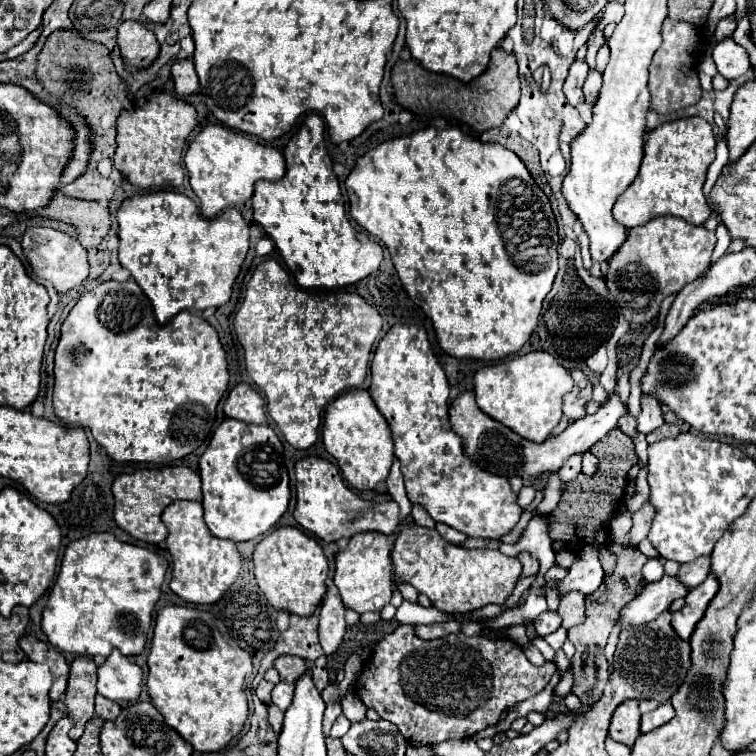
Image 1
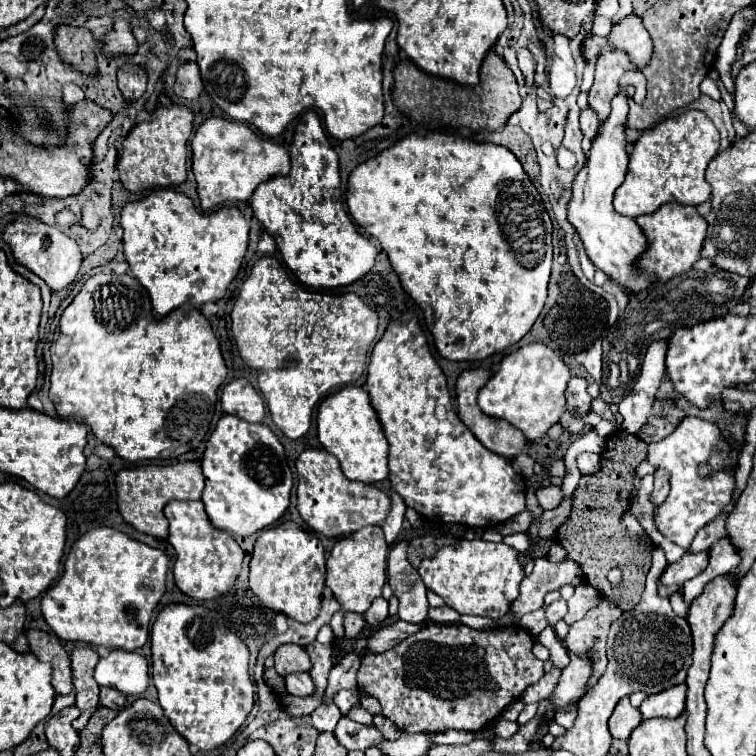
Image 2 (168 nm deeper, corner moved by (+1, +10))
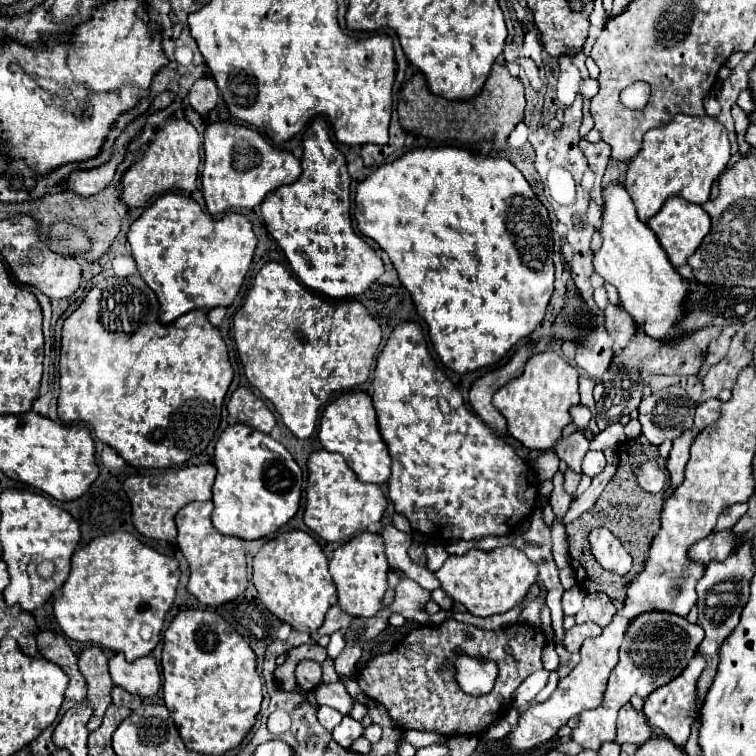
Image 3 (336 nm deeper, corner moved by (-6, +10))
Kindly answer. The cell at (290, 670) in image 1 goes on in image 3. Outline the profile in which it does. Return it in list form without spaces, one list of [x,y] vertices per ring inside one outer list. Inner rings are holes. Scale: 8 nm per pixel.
[[[300,660],[298,662],[296,680],[304,692],[310,692],[312,688],[316,688],[320,682],[320,676],[322,676],[322,668],[318,662],[314,662],[314,660]]]

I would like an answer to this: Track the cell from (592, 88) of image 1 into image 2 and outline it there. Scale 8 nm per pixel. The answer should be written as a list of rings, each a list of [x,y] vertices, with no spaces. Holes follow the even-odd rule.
[[[587,108],[581,112],[581,130],[583,130],[585,138],[591,140],[591,136],[597,132],[597,122],[599,122],[599,118],[593,108]]]

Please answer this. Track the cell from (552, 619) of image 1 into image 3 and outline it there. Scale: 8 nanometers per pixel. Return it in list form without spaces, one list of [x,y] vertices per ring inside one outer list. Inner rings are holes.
[[[572,586],[570,590],[564,592],[562,596],[562,606],[564,606],[564,616],[576,616],[578,610],[582,608],[582,600],[584,600],[586,592],[580,590],[580,586]]]

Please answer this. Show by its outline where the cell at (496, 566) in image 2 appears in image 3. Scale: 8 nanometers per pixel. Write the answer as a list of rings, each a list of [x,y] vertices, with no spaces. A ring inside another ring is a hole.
[[[514,546],[496,548],[492,552],[472,548],[464,556],[450,556],[444,562],[444,566],[436,572],[442,590],[456,602],[464,604],[470,614],[480,618],[518,608],[528,596],[530,586],[536,582],[536,576],[538,566],[522,550]]]

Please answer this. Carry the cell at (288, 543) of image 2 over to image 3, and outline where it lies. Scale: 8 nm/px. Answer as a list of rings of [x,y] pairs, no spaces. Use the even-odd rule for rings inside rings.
[[[290,530],[280,534],[278,538],[266,542],[260,552],[254,556],[254,574],[252,574],[252,582],[258,590],[258,598],[262,600],[262,604],[282,622],[288,622],[294,630],[298,632],[316,632],[322,622],[324,616],[328,612],[328,608],[332,606],[330,600],[332,596],[336,596],[336,586],[332,582],[332,576],[328,572],[328,560],[320,548],[320,544],[306,532],[302,530]]]

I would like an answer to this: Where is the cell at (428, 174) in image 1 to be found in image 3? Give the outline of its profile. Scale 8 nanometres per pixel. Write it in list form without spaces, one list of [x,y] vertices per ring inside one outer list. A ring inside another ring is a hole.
[[[418,148],[402,158],[398,158],[392,164],[384,164],[378,170],[374,170],[364,182],[358,184],[356,190],[356,208],[354,208],[354,218],[358,224],[358,230],[372,238],[392,260],[394,268],[398,270],[400,282],[406,286],[410,292],[414,306],[418,314],[426,320],[428,324],[428,334],[434,344],[434,350],[438,352],[440,360],[454,372],[466,374],[474,372],[478,368],[496,364],[506,356],[506,352],[522,338],[530,336],[534,328],[542,322],[544,310],[548,306],[548,300],[554,290],[554,264],[552,264],[552,236],[550,236],[550,218],[542,202],[536,198],[532,192],[530,184],[522,176],[522,172],[508,162],[506,158],[480,158],[470,154],[468,150],[462,148]]]

